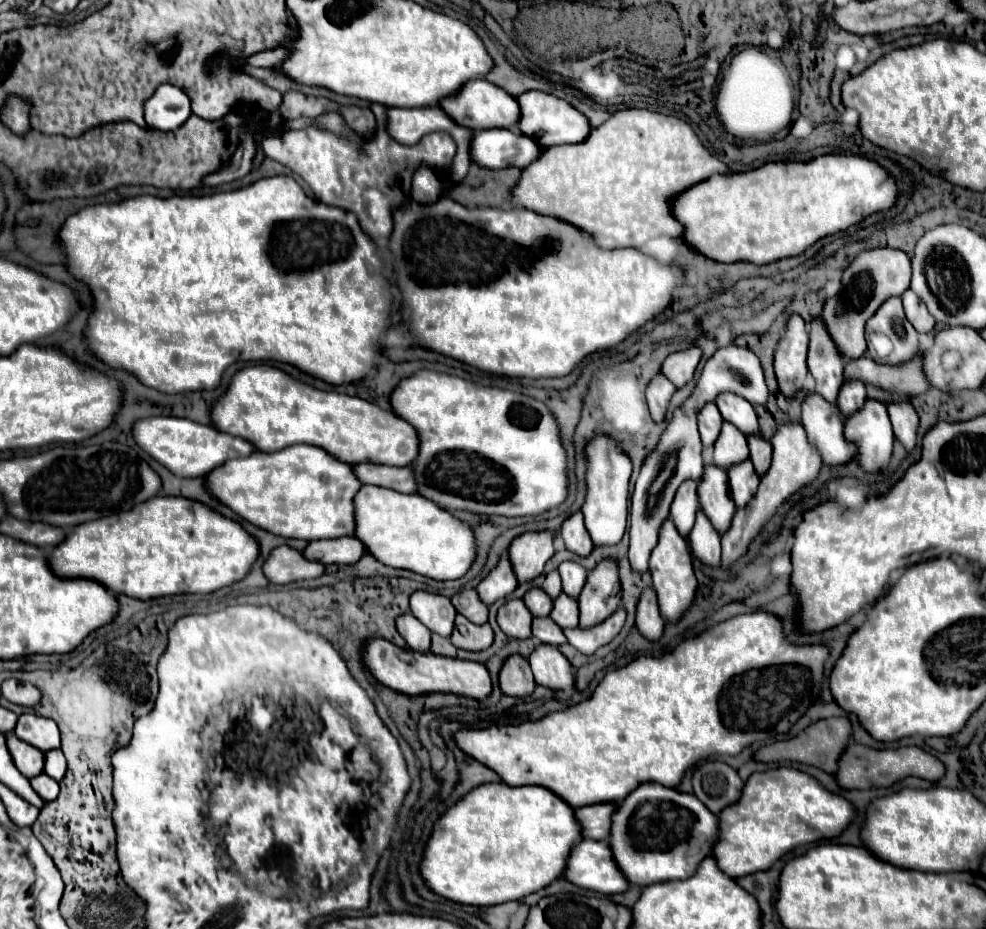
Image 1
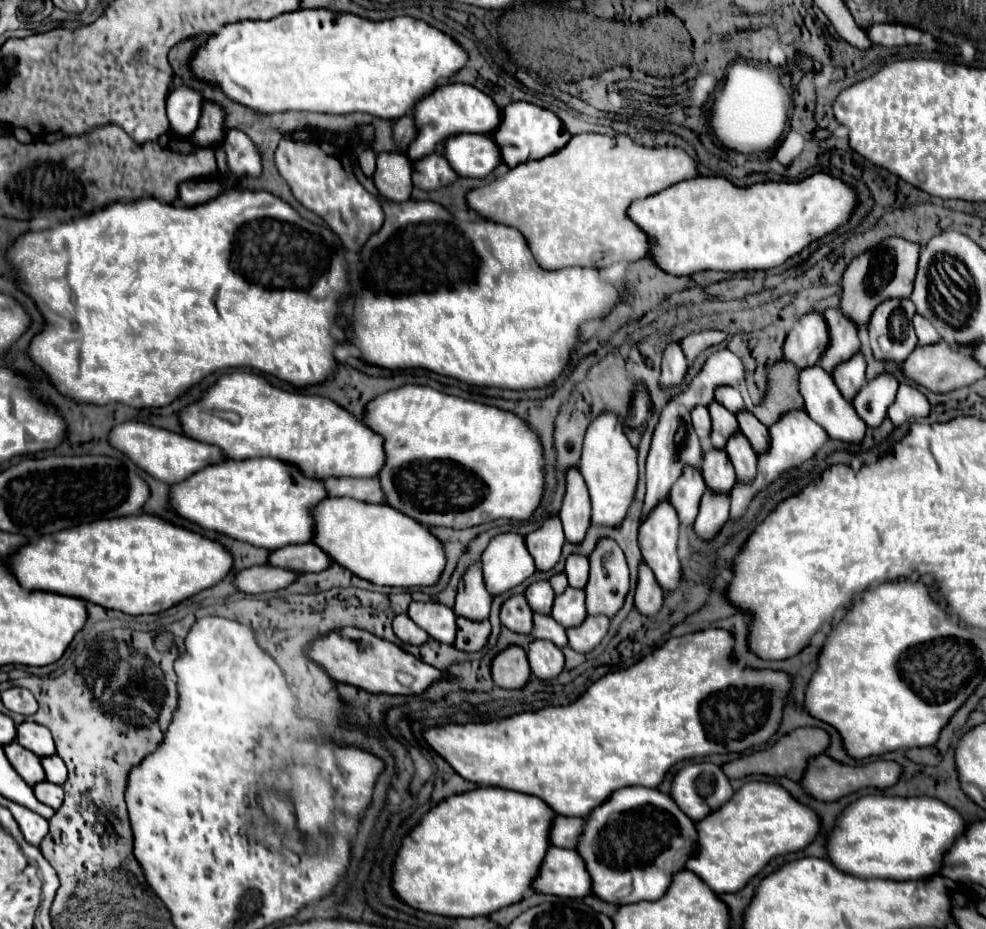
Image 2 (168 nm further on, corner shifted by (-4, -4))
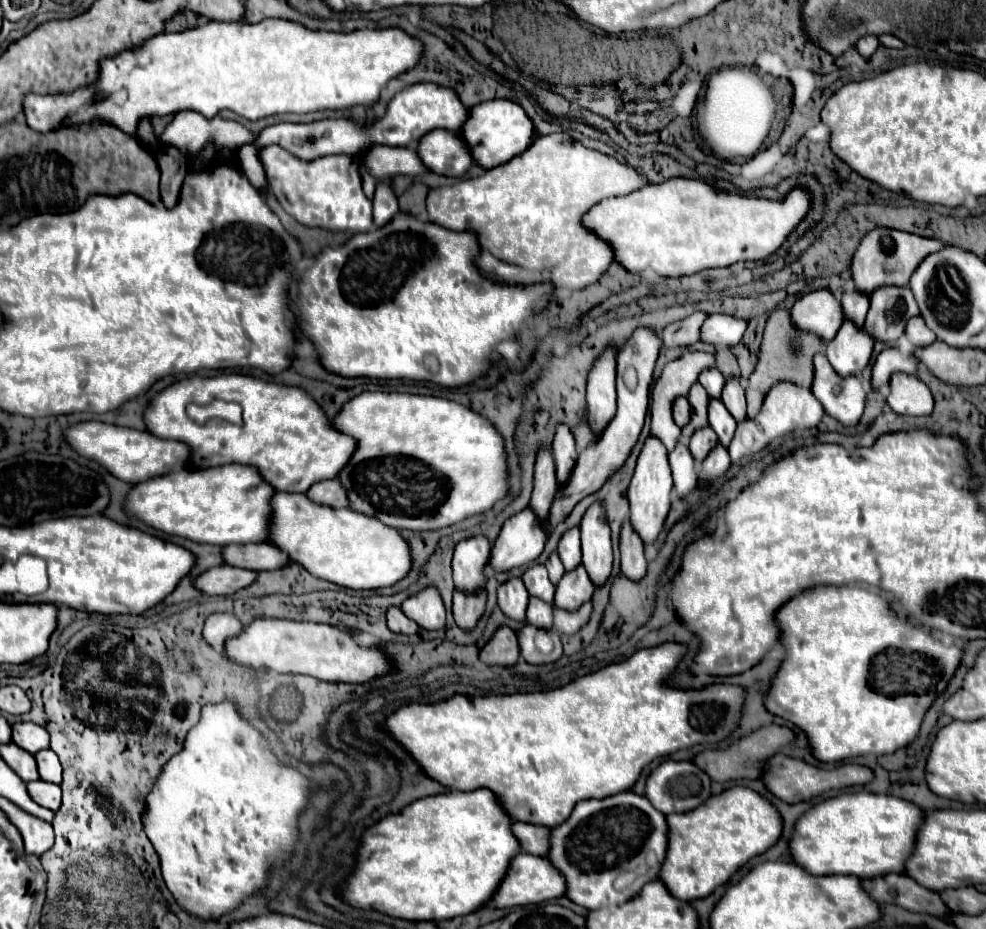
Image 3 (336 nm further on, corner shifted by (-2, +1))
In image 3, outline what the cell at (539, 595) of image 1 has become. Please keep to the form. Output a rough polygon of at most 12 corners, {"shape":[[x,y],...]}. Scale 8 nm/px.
{"shape":[[533,565],[523,573],[529,595],[553,603],[555,585],[545,565]]}

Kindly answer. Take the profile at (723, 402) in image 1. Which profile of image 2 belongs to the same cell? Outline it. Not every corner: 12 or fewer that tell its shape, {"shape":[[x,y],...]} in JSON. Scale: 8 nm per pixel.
{"shape":[[731,386],[717,388],[715,400],[729,412],[747,410],[741,394]]}

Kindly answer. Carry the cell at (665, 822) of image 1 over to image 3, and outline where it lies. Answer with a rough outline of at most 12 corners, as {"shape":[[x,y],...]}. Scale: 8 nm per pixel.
{"shape":[[633,793],[551,829],[565,897],[589,911],[657,879],[667,821]]}

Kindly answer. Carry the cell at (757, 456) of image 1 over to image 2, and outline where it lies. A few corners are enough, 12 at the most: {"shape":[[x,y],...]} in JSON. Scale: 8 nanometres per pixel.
{"shape":[[751,412],[737,422],[757,456],[769,448],[767,428]]}

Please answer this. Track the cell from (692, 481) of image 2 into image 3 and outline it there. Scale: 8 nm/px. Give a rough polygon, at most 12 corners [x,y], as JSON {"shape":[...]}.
{"shape":[[683,443],[669,451],[675,495],[697,483],[695,461]]}

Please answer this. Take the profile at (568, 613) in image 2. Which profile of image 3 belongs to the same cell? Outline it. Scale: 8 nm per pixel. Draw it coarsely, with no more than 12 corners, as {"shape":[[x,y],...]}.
{"shape":[[583,565],[565,571],[555,605],[575,611],[595,591]]}

